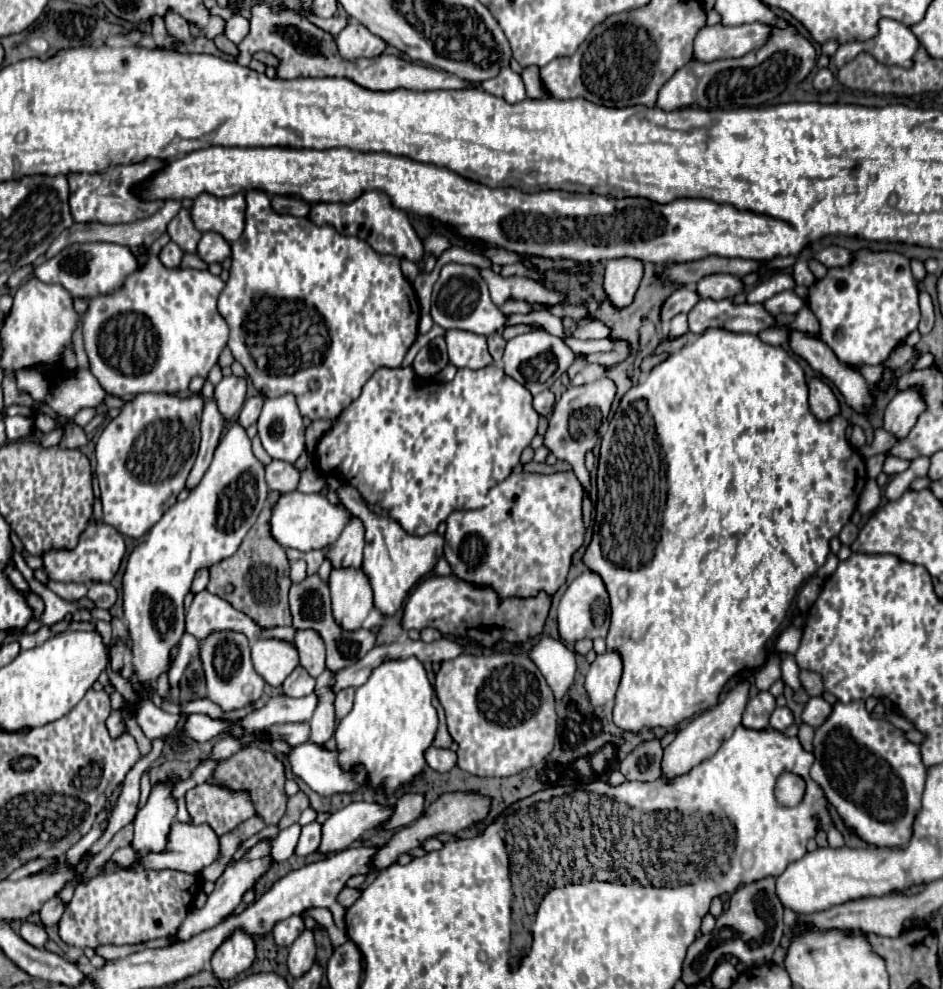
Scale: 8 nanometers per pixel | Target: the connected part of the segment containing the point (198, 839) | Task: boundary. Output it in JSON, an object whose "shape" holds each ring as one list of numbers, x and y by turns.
{"shape":[[174,821,168,831,166,849,162,853,148,851,142,857,138,857,140,869,174,869,184,873,200,873,206,865,210,865,218,857,218,837,214,837,214,831,208,825,188,825]]}

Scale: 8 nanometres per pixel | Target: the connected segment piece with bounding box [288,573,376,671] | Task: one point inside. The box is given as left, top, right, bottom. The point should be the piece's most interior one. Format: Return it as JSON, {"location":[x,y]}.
{"location":[309,600]}

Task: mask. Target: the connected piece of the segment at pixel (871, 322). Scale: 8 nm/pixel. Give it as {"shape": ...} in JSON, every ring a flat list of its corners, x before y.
{"shape":[[854,251,850,265,828,269,824,279,818,279,808,293,808,305,820,321,820,339,836,353,836,357,850,367,880,365,890,353,916,331,920,321,918,283,910,271,910,261,898,251]]}

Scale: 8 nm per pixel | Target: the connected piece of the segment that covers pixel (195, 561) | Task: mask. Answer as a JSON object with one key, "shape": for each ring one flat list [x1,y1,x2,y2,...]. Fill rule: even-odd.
{"shape":[[234,421,224,431,208,471,204,473,202,481,192,489,188,499,178,501,174,507,170,507,158,521,158,525,150,529,148,537,128,557,128,567,122,579,122,591,124,591,124,617,132,641,132,663,134,663,132,685,136,689,140,681,150,683,170,667,170,647,178,645,184,633,184,597,188,595,196,571,210,569,222,559,232,557,238,551,250,527,256,523,264,505,268,505,266,467,254,457,246,429,238,421]]}

